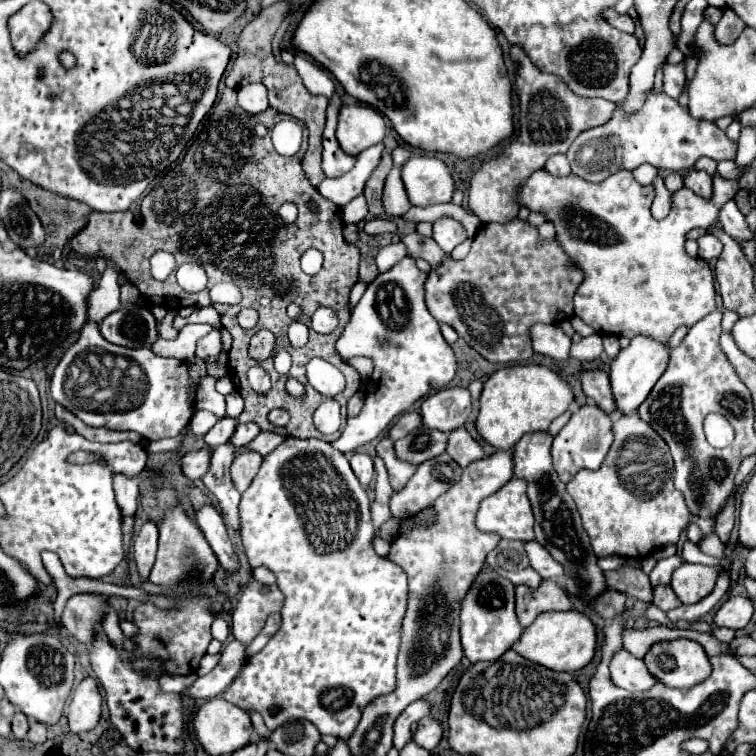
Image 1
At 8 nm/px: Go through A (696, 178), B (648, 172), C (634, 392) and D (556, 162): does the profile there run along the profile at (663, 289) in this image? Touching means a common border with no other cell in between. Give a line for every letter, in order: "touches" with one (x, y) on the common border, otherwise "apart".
A: touches (700, 194)
B: touches (637, 180)
C: touches (650, 335)
D: touches (554, 174)

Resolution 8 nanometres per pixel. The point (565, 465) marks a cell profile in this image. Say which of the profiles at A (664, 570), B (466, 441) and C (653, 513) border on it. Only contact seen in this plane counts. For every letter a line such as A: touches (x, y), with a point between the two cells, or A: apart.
A: apart
B: apart
C: touches (603, 459)

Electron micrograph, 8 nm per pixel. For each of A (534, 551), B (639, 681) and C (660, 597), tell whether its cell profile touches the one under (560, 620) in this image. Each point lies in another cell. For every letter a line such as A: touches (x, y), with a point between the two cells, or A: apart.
A: apart
B: apart
C: apart

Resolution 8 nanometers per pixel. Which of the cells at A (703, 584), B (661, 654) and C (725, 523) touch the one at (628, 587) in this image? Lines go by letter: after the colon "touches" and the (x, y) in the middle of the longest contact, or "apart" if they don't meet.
A: apart
B: apart
C: apart

